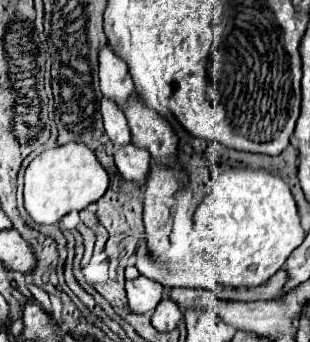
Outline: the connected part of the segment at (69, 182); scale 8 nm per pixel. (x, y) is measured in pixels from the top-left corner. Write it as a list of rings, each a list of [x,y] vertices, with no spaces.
[[[68,142],[38,154],[24,174],[24,208],[38,224],[56,224],[64,214],[82,210],[102,198],[108,188],[108,174],[94,152],[78,142]]]

